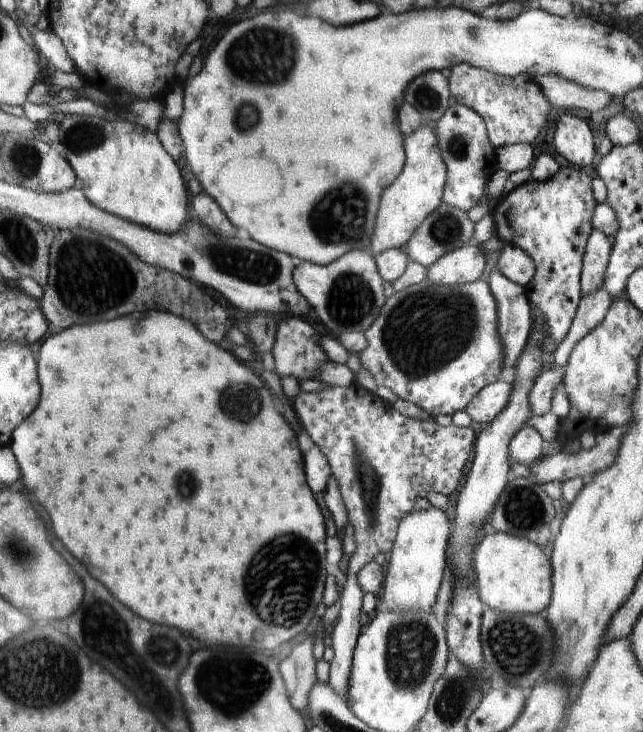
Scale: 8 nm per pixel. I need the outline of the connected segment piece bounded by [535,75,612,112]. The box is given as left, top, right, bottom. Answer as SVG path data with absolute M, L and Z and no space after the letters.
M544 75L535 80L554 108L571 112L584 108L588 112L596 112L606 108L612 100L611 94L607 92L585 89L557 75Z

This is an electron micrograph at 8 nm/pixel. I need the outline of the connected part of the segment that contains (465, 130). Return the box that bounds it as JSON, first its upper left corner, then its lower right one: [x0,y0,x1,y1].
[434,103,499,212]

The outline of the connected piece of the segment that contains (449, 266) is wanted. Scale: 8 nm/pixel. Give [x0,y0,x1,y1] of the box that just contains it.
[427,243,489,285]

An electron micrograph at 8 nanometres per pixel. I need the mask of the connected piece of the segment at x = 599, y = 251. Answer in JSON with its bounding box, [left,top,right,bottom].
[579,229,611,298]

